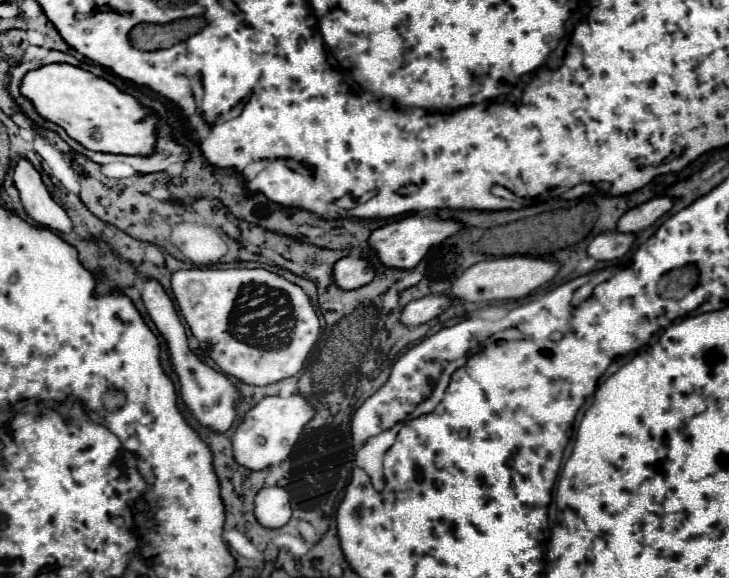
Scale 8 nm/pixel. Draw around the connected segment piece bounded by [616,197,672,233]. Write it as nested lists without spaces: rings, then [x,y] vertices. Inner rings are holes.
[[[654,197],[638,207],[632,207],[630,211],[626,211],[622,215],[622,219],[618,221],[618,231],[640,231],[648,225],[652,225],[654,221],[658,221],[664,213],[668,213],[672,209],[672,199],[670,197]]]

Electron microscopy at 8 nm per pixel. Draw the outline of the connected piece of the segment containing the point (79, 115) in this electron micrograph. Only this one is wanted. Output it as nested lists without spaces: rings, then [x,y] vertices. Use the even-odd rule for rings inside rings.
[[[64,63],[44,65],[24,77],[20,91],[44,119],[64,127],[86,149],[120,155],[152,155],[156,151],[158,117],[136,97],[90,71]],[[92,133],[98,133],[100,141],[94,141]]]

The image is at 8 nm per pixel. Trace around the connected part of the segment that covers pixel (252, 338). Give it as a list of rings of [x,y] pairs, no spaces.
[[[262,267],[176,271],[172,291],[190,331],[218,367],[250,385],[294,377],[320,335],[320,319],[306,291]]]

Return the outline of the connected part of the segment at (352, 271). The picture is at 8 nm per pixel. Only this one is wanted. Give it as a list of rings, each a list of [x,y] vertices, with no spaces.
[[[360,255],[342,257],[334,265],[334,279],[340,289],[358,289],[374,279],[374,265]]]

